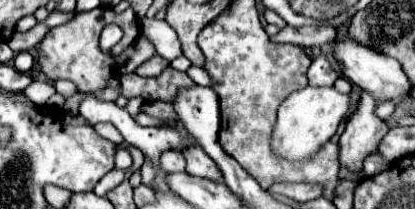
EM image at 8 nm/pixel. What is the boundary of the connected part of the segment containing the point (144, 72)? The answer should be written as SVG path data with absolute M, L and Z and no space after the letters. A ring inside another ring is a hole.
M155 54L149 62L145 62L143 66L137 68L137 74L139 74L139 76L147 76L147 78L155 78L155 76L159 76L167 66L169 66L169 60L165 60L165 58L161 58L159 54Z

